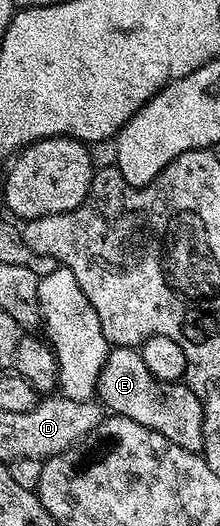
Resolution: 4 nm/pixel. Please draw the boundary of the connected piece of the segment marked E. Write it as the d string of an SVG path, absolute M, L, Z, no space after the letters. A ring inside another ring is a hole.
M112 347L97 382L97 400L108 413L133 418L157 434L165 434L169 442L177 442L190 452L203 451L203 407L193 390L183 382L161 382L149 374L145 358L138 347Z

